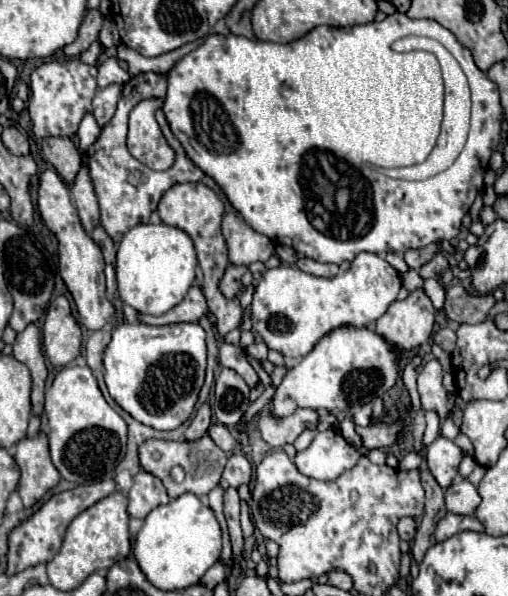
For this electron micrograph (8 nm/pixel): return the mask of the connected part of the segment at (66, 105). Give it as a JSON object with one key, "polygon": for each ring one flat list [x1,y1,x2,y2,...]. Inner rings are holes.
{"polygon":[[79,59,51,61,43,63,31,75,31,97,29,97,29,115,33,121,33,133,37,137,61,135,69,137,77,133,77,127,85,115,91,111,91,101,97,93,97,69,93,65,85,65]]}

